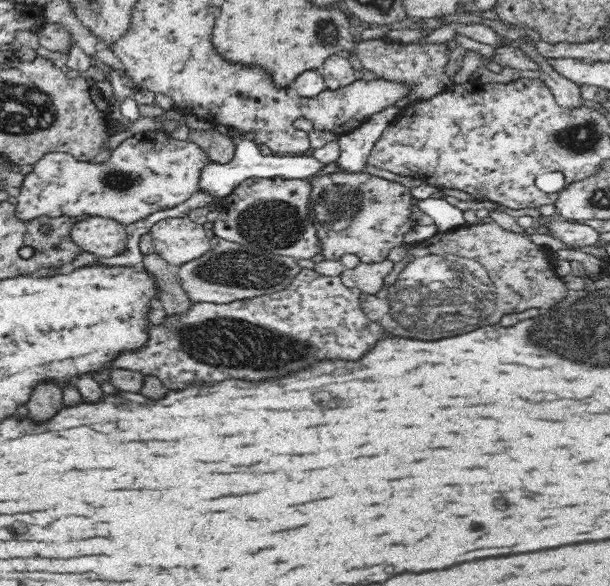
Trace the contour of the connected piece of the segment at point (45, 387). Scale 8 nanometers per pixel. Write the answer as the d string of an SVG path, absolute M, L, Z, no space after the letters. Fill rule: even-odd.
M43 380L33 386L27 406L29 406L29 414L33 418L49 418L59 410L61 402L63 402L61 386L53 380Z

